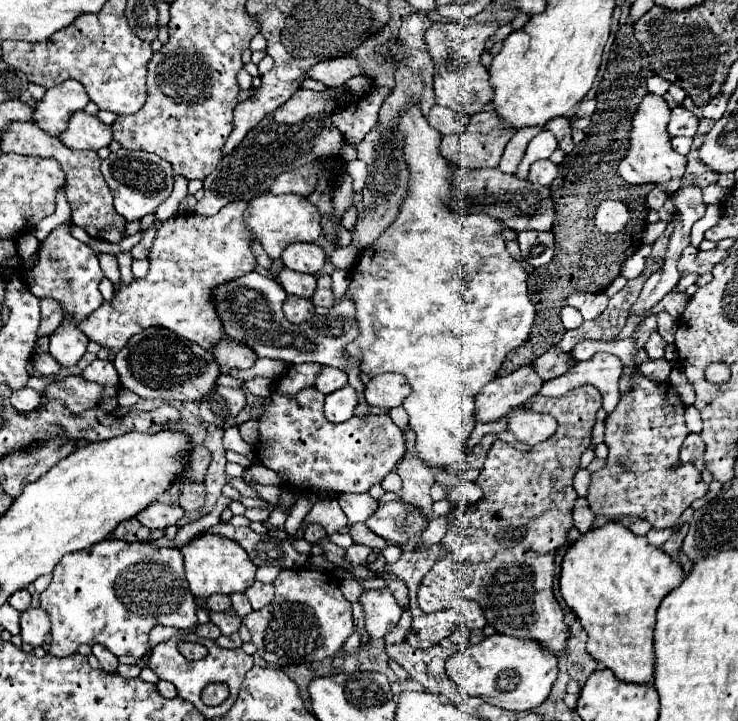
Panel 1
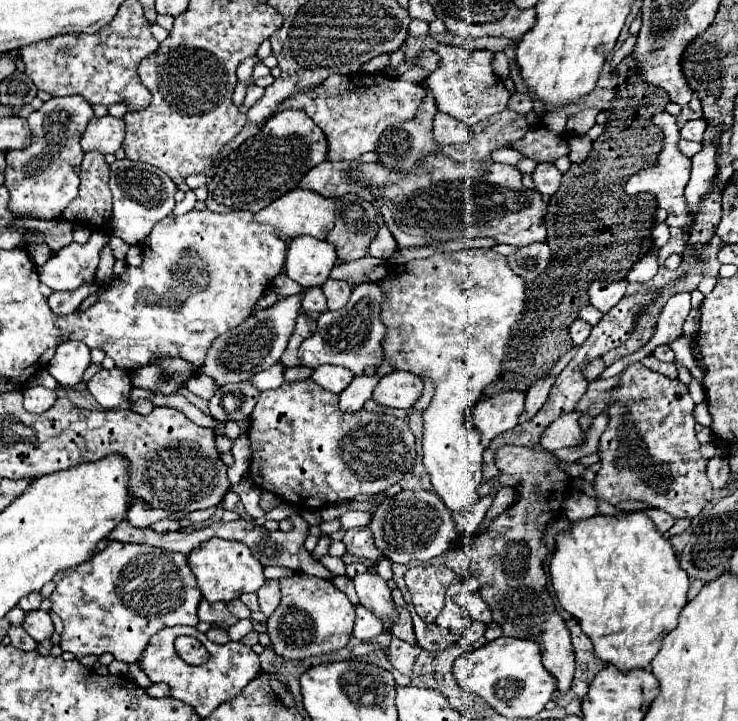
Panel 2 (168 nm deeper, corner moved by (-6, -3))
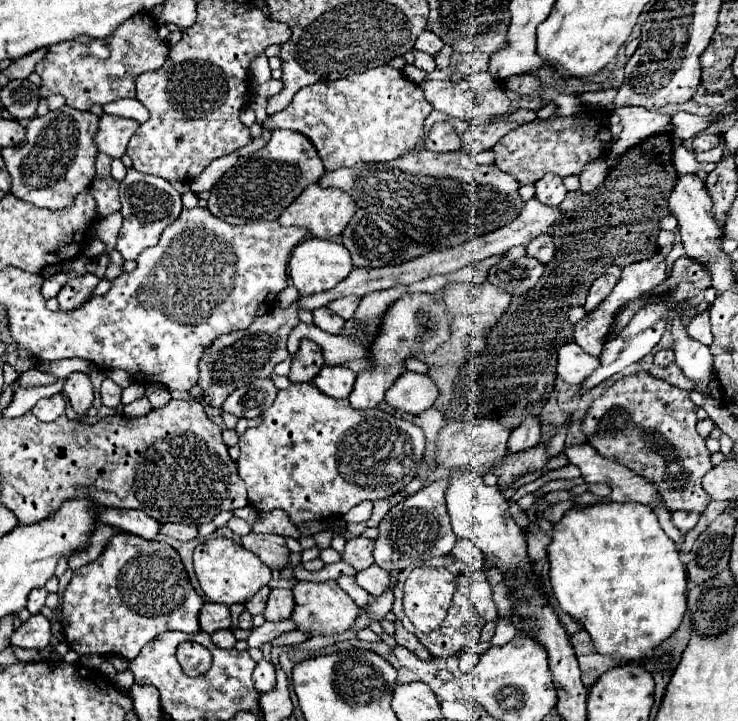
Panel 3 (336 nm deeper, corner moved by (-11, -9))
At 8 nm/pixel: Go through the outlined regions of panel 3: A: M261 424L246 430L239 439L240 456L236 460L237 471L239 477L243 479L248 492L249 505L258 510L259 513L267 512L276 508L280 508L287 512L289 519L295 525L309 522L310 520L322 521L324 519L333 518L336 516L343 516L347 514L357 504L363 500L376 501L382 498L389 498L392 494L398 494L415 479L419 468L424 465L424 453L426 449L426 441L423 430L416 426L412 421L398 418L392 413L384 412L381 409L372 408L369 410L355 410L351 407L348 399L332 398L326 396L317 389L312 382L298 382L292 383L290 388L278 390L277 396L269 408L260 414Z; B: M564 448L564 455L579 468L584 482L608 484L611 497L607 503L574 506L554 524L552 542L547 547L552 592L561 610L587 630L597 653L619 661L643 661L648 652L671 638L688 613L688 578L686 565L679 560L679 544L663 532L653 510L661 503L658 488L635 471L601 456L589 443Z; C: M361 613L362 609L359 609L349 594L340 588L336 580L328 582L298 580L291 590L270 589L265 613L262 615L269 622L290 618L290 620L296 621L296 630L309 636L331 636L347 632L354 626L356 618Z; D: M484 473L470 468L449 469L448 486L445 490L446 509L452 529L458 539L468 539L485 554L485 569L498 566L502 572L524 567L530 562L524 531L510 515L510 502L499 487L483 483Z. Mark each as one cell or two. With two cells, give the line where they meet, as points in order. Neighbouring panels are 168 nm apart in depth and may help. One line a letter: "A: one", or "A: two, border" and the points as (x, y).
A: one
B: two, border (610, 501), (633, 501), (645, 503), (653, 508)
C: two, border (291, 590), (294, 606), (290, 617)
D: one

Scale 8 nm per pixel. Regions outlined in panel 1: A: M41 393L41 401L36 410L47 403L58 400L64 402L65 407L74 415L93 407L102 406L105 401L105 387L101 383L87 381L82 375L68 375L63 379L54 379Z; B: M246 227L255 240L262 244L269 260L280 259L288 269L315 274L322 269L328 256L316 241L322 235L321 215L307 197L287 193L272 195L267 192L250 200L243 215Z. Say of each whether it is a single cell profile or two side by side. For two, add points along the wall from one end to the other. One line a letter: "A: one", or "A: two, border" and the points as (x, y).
A: one
B: two, border (315, 242), (294, 242), (281, 253), (281, 257)

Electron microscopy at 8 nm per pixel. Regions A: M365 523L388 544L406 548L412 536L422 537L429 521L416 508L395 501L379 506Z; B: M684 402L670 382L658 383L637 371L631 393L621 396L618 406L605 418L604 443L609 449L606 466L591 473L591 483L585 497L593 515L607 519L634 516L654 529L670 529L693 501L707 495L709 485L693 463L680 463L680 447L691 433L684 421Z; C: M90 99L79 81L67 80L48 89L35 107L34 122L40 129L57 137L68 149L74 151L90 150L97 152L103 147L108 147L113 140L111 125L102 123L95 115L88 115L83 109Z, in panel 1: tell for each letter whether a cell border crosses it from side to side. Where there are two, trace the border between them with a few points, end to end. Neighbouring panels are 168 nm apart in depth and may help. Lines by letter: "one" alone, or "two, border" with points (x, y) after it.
A: one
B: one
C: two, border (82, 110), (76, 110), (69, 117), (67, 124), (57, 136)

